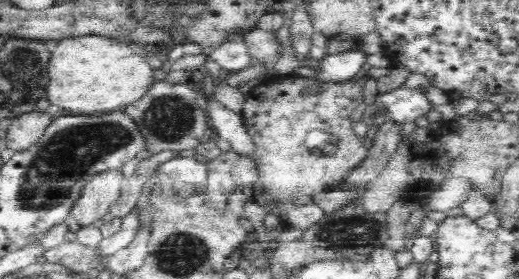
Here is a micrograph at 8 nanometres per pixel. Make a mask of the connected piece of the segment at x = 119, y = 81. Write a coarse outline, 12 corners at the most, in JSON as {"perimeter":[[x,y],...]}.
{"perimeter":[[101,35],[58,37],[46,98],[115,111],[155,80],[145,57]]}

